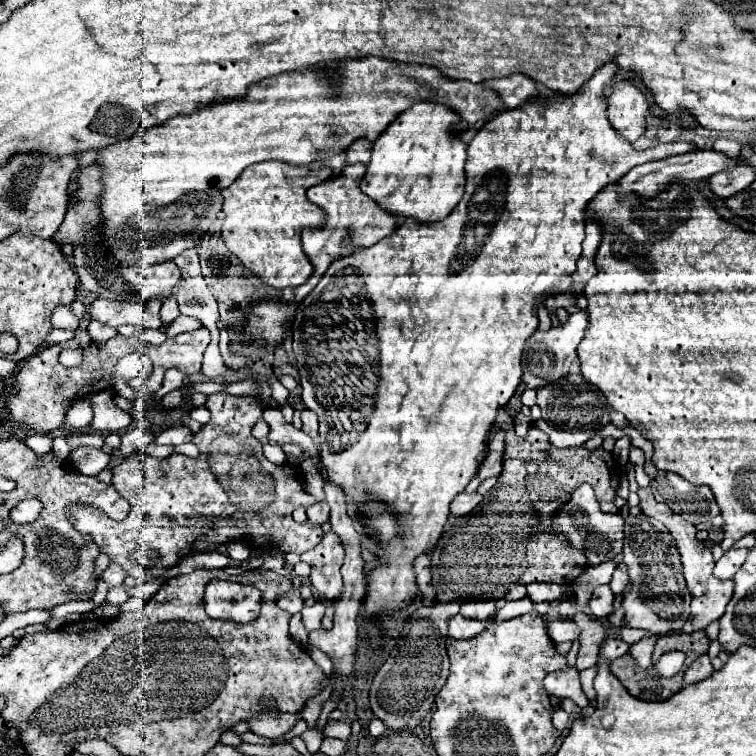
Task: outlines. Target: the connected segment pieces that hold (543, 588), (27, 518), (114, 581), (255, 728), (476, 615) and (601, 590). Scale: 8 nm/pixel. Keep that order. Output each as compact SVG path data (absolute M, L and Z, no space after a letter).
M531 583L527 585L527 593L533 601L545 601L545 603L559 603L565 597L561 593L561 585L555 583Z
M27 499L21 501L17 507L11 509L9 513L9 521L15 525L23 525L23 523L31 523L35 521L43 508L42 503L37 499Z
M111 561L109 567L107 567L107 569L103 571L103 575L101 575L101 579L105 579L109 587L113 587L113 585L121 585L121 583L125 581L125 577L127 577L125 569L123 569L119 563L115 563L115 561Z
M269 713L269 715L261 715L255 719L249 719L249 727L253 733L261 735L261 737L269 737L269 739L279 739L283 737L287 731L291 731L295 727L295 723L299 721L299 715L289 715L289 713Z
M467 601L461 605L461 615L467 619L487 621L495 613L495 601Z
M599 585L599 587L595 589L591 601L589 601L591 613L593 613L595 617L599 617L599 619L605 619L607 615L613 613L613 609L611 609L613 601L615 601L615 595L613 595L613 591L609 589L609 585Z

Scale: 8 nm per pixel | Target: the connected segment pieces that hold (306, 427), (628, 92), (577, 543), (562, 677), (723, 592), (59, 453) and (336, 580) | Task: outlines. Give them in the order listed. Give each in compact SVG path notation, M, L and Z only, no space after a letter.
M303 409L303 411L301 411L301 421L303 421L303 431L305 431L309 437L317 439L317 435L319 435L319 423L317 423L315 413L309 411L309 409Z
M631 79L617 81L607 103L607 117L615 129L621 129L631 143L643 135L649 105L647 97L635 87Z
M581 483L575 487L571 499L557 509L555 517L551 517L551 529L553 533L565 535L567 543L571 543L573 549L583 551L589 565L597 565L617 557L623 547L623 517L619 513L603 513L589 483Z
M573 667L573 669L561 669L561 671L555 671L555 673L549 673L545 677L545 689L549 695L555 695L555 697L569 697L573 699L579 707L587 707L587 697L585 693L581 691L581 683L579 683L579 671Z
M709 579L705 583L707 593L703 595L693 595L691 599L691 615L687 623L683 625L683 633L693 633L699 629L705 629L711 621L719 619L731 599L733 593L733 583L731 581L717 581Z
M57 435L55 439L53 439L53 459L55 461L65 461L67 457L69 457L69 445L67 445L67 441L65 441L65 437L63 435Z
M327 531L319 545L301 555L301 561L311 565L311 583L317 593L325 593L329 601L337 601L343 591L341 581L341 565L345 559L345 551L341 547L341 539L337 533Z

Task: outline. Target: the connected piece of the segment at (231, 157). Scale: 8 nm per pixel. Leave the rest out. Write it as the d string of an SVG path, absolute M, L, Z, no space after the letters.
M369 56L365 59L339 61L337 70L339 80L333 85L313 69L267 77L267 81L251 85L243 101L223 101L223 105L207 105L207 109L199 109L199 113L191 113L187 117L171 117L171 121L165 121L155 129L148 129L133 139L125 139L105 147L97 159L97 163L103 167L101 177L105 187L101 195L101 213L105 219L105 245L111 249L115 259L123 265L137 265L141 249L147 247L153 239L173 237L179 233L205 233L221 211L223 187L229 187L243 173L243 169L253 163L275 157L277 161L289 165L307 165L311 163L311 153L339 153L345 151L359 137L375 141L379 133L383 133L385 127L401 111L409 109L417 101L433 101L457 111L461 115L459 129L469 129L477 121L489 119L493 111L505 109L505 105L497 99L495 91L483 85L475 85L471 81L451 81L443 77L439 69L429 65L387 63L385 59Z

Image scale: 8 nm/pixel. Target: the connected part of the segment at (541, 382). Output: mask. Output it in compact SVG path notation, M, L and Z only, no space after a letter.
M575 311L569 315L567 325L559 325L547 333L537 331L529 337L525 349L523 349L523 383L529 389L539 389L557 383L559 379L569 375L569 367L573 359L577 359L577 345L581 343L585 329L589 325L589 313L587 311Z

